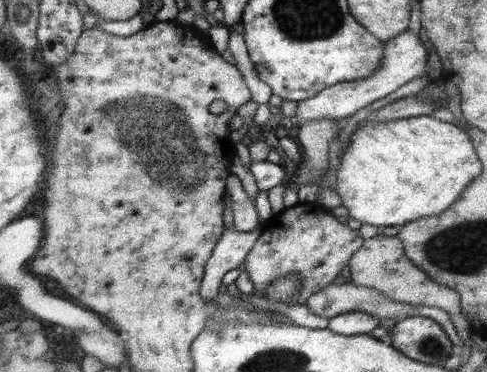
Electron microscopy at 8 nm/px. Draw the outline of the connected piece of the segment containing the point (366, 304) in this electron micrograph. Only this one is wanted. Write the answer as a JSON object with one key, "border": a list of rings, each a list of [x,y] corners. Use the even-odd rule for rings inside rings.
{"border":[[[344,280],[329,284],[311,295],[305,303],[310,311],[331,319],[342,313],[364,311],[377,319],[403,320],[419,309],[418,305],[395,301],[375,289],[355,286]]]}

